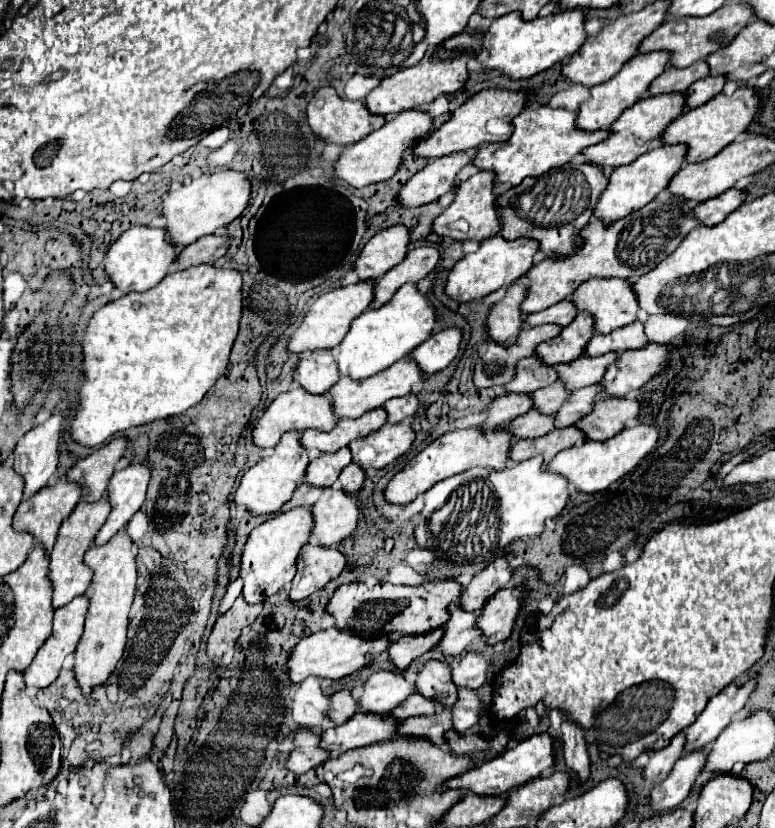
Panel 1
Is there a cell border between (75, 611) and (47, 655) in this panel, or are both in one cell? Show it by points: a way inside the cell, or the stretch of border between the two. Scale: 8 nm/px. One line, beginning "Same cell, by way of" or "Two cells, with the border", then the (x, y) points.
Same cell, by way of (56, 644), (46, 653)

